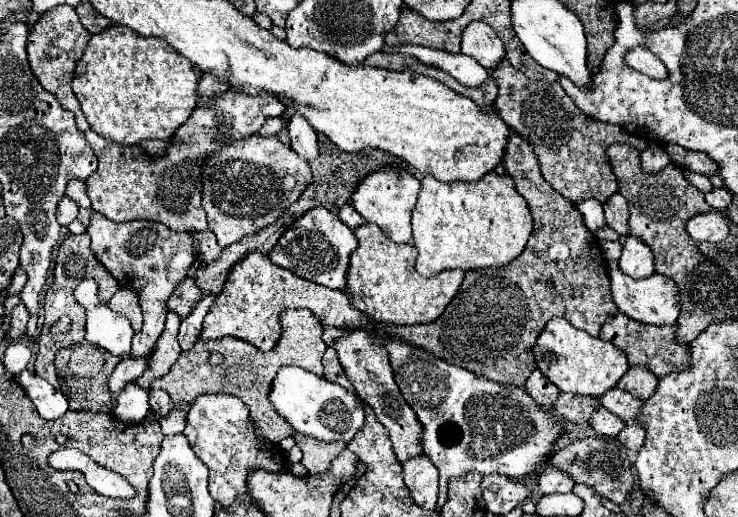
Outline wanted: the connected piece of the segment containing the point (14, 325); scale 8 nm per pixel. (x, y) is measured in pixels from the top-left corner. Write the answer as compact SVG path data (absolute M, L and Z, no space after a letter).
M17 304L13 310L11 310L11 328L9 332L5 334L9 342L17 342L23 334L25 334L25 326L27 326L27 320L29 320L29 312L23 304Z

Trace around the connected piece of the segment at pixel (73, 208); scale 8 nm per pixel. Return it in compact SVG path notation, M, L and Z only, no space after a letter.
M63 196L59 202L59 208L57 208L57 222L61 226L69 226L77 218L77 210L79 210L77 204L69 196Z

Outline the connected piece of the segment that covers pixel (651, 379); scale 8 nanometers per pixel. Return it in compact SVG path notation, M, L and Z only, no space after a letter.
M633 366L629 368L629 372L619 380L619 388L625 392L631 392L633 396L637 396L639 400L647 400L655 388L657 388L657 376L643 368L643 366Z

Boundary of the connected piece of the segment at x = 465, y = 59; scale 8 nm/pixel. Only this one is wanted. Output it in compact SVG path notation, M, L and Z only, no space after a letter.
M395 46L389 48L389 52L399 52L399 54L409 54L417 60L421 60L423 64L435 66L445 70L447 74L451 74L453 78L457 78L461 84L477 88L487 80L487 70L479 64L475 64L475 60L471 60L471 56L463 56L463 54L449 54L443 50L433 50L433 48L425 48L425 46Z

